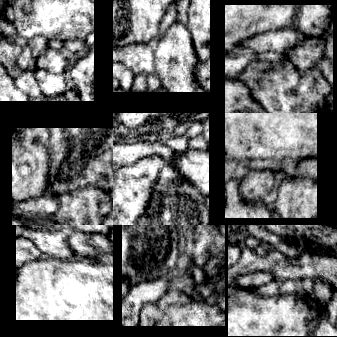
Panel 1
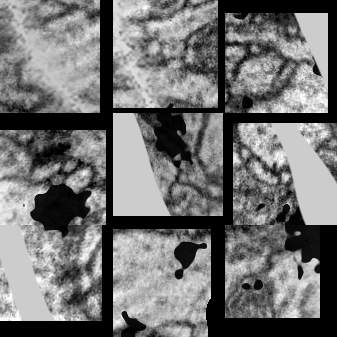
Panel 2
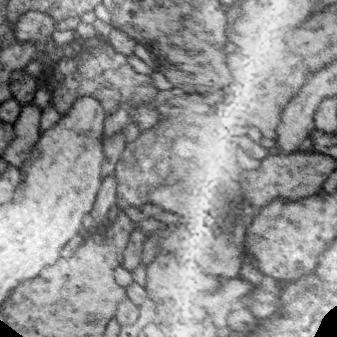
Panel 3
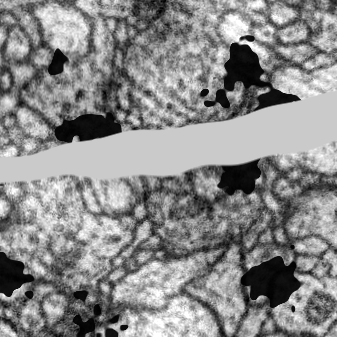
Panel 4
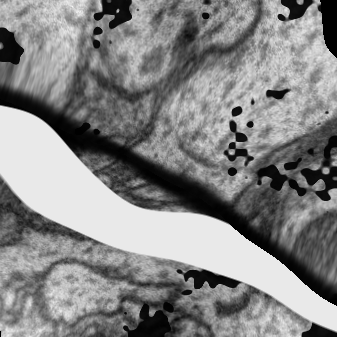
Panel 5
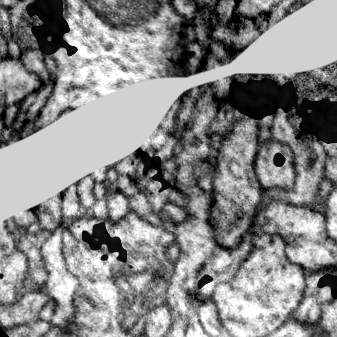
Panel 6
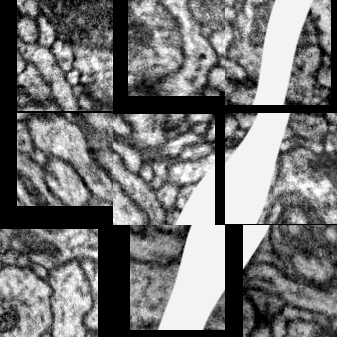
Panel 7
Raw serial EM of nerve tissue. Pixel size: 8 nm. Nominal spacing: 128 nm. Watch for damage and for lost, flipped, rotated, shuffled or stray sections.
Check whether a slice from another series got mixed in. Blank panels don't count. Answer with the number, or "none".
5

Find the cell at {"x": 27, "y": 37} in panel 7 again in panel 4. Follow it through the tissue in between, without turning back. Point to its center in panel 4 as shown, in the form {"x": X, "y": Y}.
{"x": 294, "y": 34}

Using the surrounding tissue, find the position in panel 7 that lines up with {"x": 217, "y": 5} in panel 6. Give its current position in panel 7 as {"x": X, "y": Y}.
{"x": 36, "y": 72}

